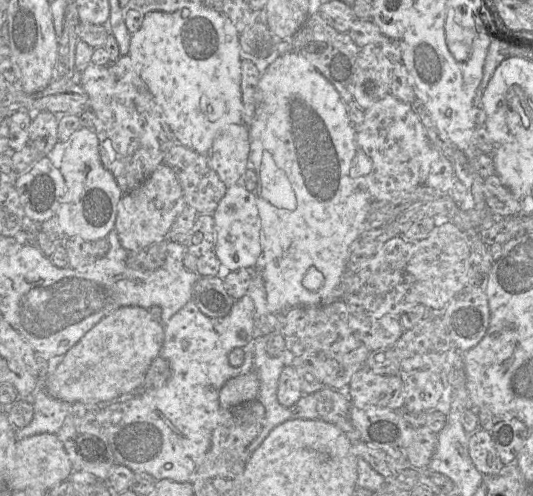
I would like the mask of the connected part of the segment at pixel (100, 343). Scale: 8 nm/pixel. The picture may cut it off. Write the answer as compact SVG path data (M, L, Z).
M126 306L115 310L95 324L64 355L55 370L45 378L45 389L52 397L68 403L97 403L112 401L131 394L143 382L144 376L164 341L164 324L155 320L148 310L138 306Z

